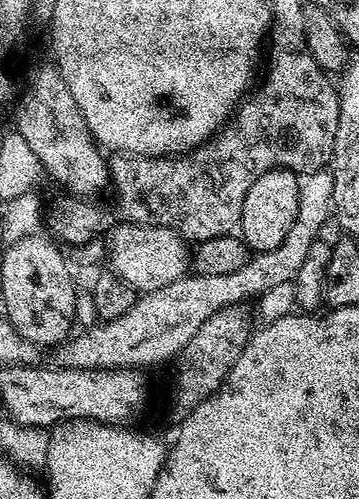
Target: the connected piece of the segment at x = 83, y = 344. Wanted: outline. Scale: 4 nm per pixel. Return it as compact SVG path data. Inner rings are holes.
M331 172L305 173L299 178L299 183L298 215L294 219L294 227L290 227L286 239L282 239L278 247L249 256L244 266L230 274L185 275L174 283L166 283L166 287L139 294L134 307L130 307L126 315L96 323L93 329L77 332L71 340L61 344L55 350L60 360L57 362L61 366L78 369L135 369L156 365L159 361L172 361L194 338L198 327L222 307L251 302L251 297L252 300L259 298L261 293L270 291L270 287L278 287L278 283L295 282L298 267L302 267L310 247L321 236L320 228L330 221L334 213L334 178Z

